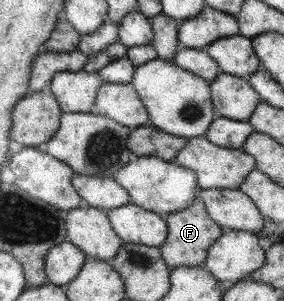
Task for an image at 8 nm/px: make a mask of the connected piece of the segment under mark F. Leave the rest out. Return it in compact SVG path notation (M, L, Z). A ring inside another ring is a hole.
M199 198L181 211L168 213L165 215L165 220L168 234L158 248L165 265L168 265L170 269L179 266L201 266L206 258L207 248L224 230L207 215L203 201Z

